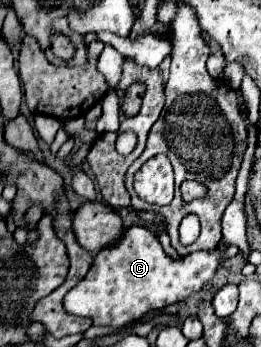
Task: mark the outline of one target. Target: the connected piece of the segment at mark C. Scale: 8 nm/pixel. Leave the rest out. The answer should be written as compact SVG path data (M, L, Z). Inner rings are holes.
M133 224L123 230L121 240L93 254L93 268L89 268L85 278L65 296L65 310L75 316L91 318L93 326L121 328L139 320L149 310L167 308L179 300L185 300L189 294L203 290L213 280L219 262L235 256L237 252L239 248L225 246L191 252L173 260L165 254L157 236L149 228Z

